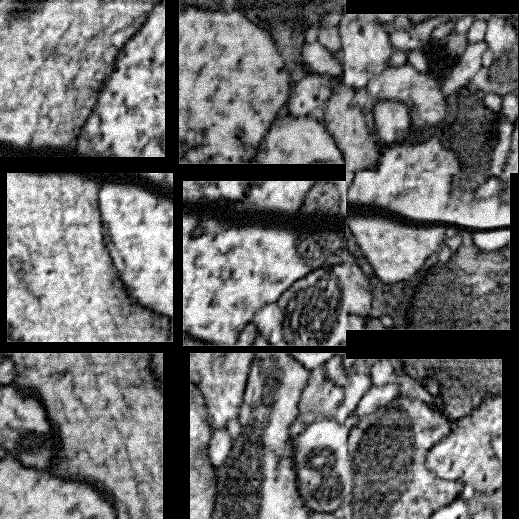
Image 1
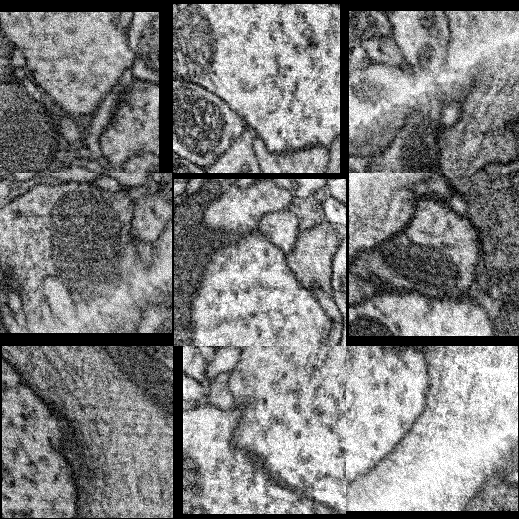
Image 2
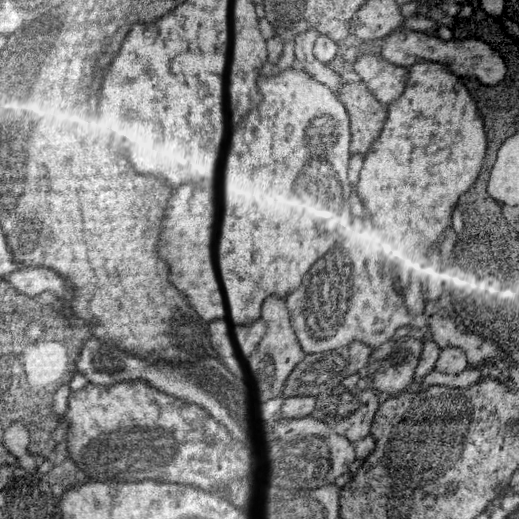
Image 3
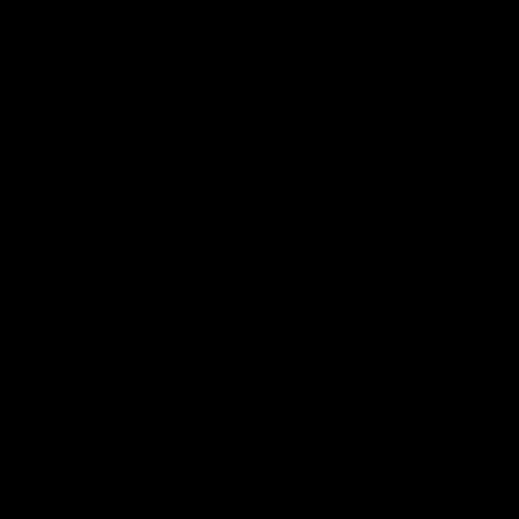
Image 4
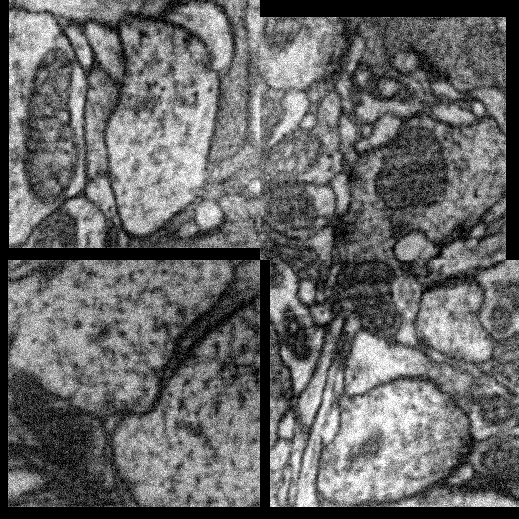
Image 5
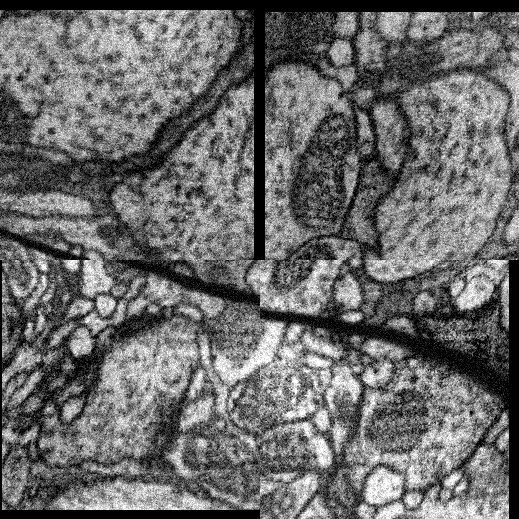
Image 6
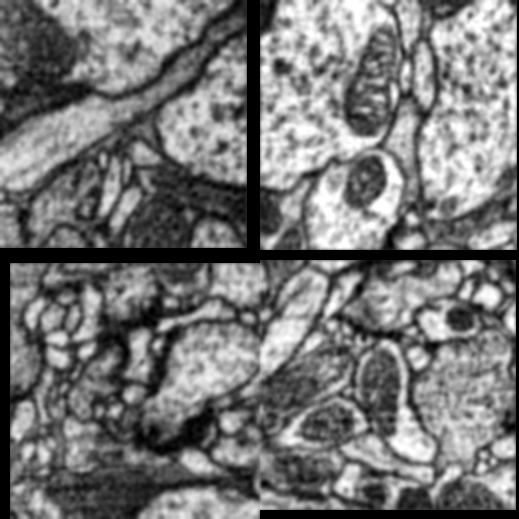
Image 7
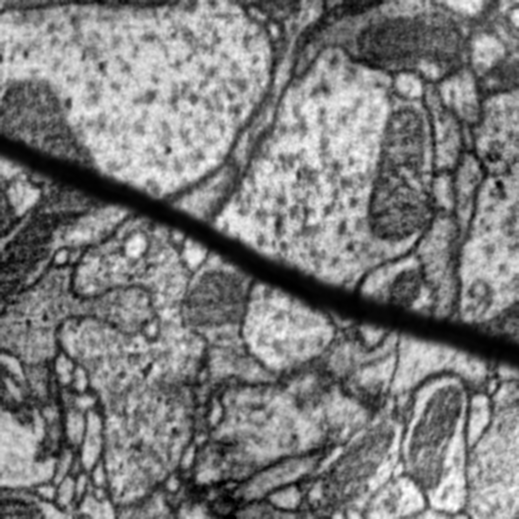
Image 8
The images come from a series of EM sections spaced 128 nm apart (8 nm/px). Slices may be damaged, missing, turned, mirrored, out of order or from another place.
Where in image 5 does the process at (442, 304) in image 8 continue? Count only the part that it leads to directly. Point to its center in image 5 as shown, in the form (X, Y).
(104, 94)

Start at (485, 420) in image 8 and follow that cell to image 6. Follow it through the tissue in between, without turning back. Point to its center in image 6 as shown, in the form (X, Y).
(378, 375)

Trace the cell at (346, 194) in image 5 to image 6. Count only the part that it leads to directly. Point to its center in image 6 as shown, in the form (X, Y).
(323, 420)

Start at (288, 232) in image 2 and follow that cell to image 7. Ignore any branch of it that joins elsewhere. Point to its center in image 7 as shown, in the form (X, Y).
(425, 88)

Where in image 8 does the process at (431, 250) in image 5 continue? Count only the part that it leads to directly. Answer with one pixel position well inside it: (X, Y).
(433, 434)

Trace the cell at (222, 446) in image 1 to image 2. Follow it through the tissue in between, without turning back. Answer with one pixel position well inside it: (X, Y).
(450, 112)

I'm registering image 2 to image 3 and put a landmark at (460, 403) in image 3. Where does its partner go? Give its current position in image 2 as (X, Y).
(55, 204)

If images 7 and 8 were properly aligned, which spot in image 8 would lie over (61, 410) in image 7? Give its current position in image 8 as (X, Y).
(99, 484)

